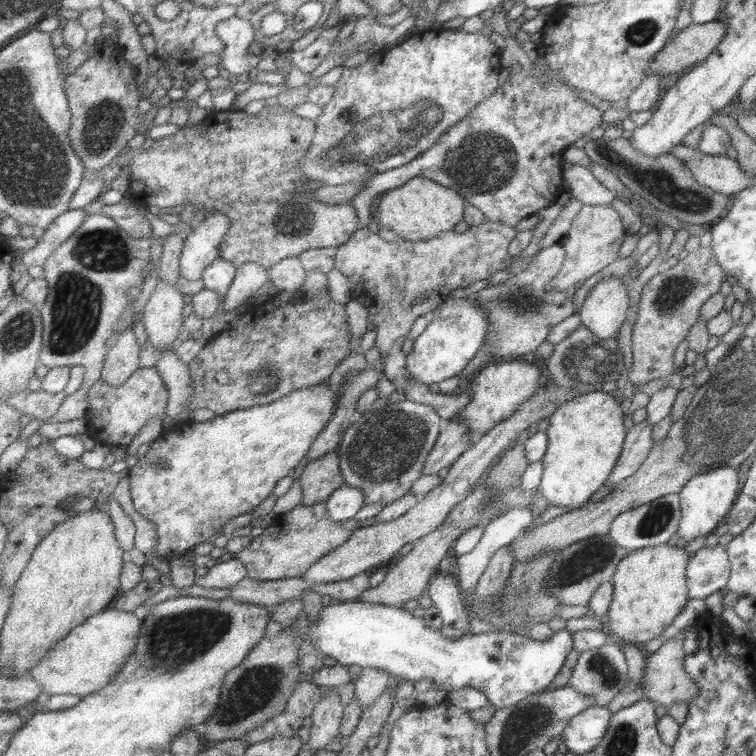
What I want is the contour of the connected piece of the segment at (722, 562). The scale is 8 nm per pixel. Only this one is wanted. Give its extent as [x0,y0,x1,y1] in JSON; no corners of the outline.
[685,546,730,598]

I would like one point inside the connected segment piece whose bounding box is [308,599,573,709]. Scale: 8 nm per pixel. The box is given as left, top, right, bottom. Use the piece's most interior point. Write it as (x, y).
(506, 668)

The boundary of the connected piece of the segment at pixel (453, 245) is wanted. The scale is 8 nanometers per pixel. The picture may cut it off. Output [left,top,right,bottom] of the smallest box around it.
[336,219,517,423]

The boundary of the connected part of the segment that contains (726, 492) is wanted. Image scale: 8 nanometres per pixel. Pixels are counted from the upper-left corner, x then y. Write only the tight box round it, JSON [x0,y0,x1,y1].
[675,468,739,541]

